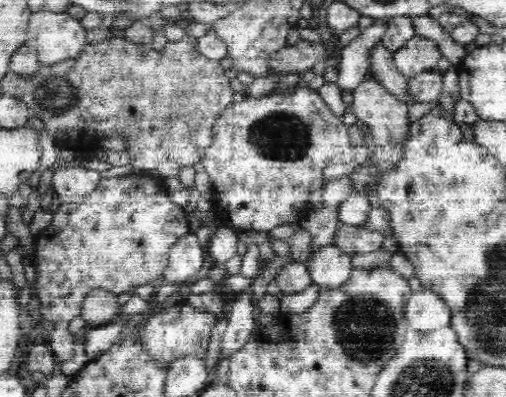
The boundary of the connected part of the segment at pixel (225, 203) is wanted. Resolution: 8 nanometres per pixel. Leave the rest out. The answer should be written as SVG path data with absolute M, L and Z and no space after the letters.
M307 85L273 90L262 97L246 96L240 103L232 103L222 113L214 127L214 142L204 152L201 164L213 181L212 198L219 212L227 213L230 225L240 231L267 232L277 225L288 223L297 226L298 213L314 192L325 183L323 169L328 165L349 163L362 168L367 159L367 146L352 143L344 118L336 117L324 103L318 90Z

